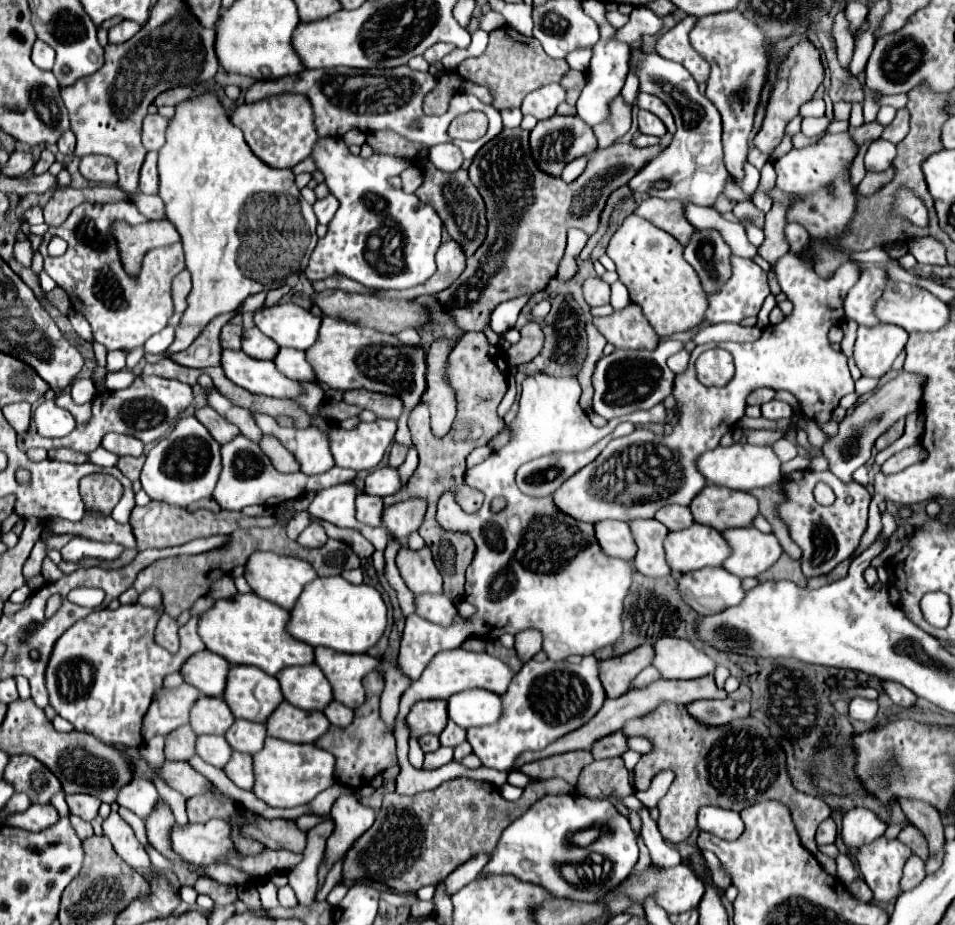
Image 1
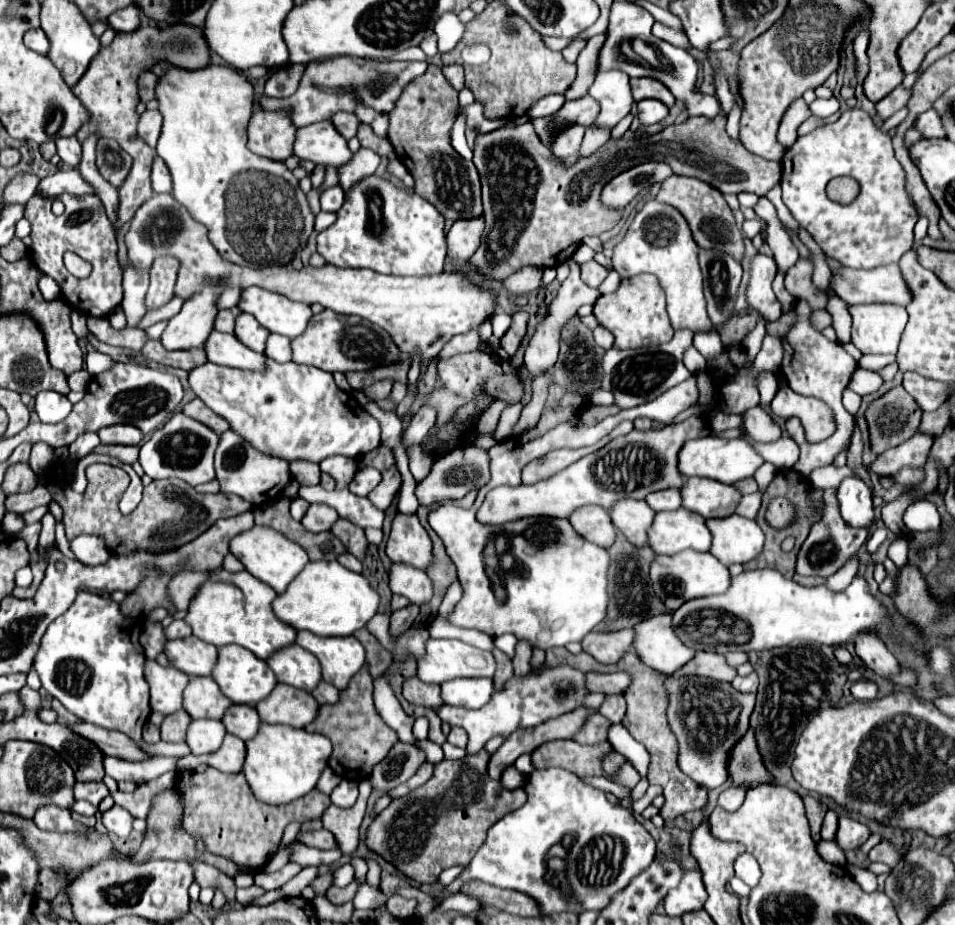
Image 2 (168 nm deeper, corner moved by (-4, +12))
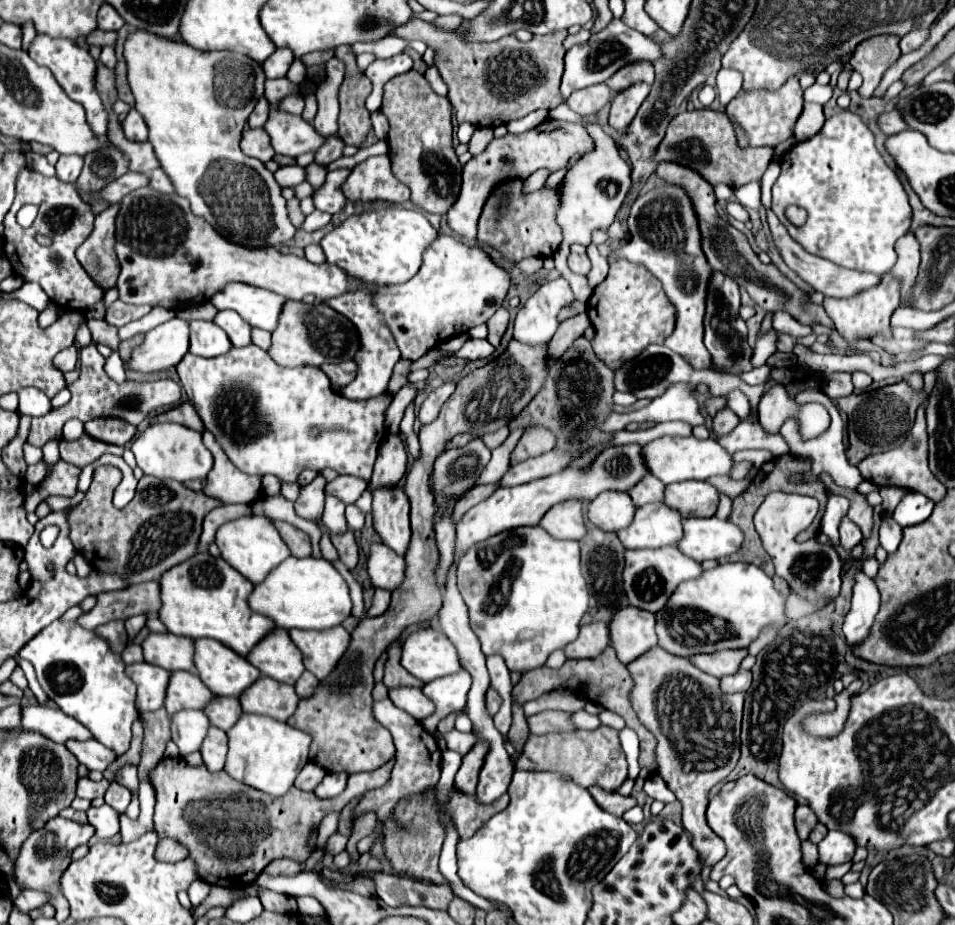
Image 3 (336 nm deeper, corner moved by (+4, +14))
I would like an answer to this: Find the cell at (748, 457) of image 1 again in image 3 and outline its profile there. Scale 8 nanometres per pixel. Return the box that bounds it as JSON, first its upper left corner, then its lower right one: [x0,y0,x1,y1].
[643,436,733,484]

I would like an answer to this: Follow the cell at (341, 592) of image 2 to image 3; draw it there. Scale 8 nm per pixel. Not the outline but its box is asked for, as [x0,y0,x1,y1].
[249,558,351,630]

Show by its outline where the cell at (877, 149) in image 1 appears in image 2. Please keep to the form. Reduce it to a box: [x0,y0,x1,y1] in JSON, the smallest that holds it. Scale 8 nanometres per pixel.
[781,108,919,268]

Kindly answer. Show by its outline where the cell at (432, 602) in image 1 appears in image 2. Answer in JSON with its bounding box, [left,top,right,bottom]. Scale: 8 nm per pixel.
[389,562,431,604]

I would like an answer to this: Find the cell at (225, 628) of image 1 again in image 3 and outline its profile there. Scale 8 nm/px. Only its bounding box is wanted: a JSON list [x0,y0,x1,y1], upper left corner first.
[159,552,277,656]

